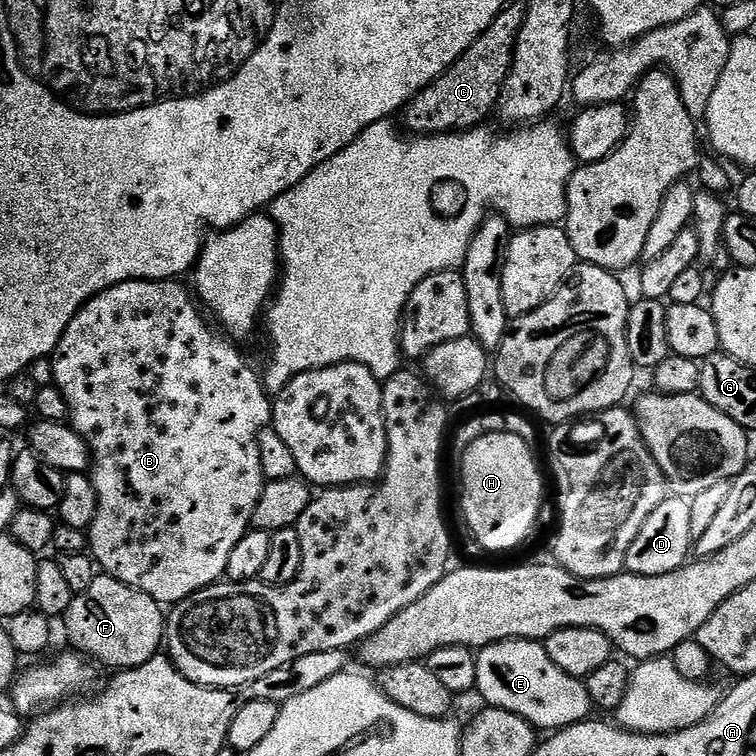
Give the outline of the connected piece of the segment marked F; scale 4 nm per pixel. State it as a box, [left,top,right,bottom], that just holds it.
[62,574,166,670]

